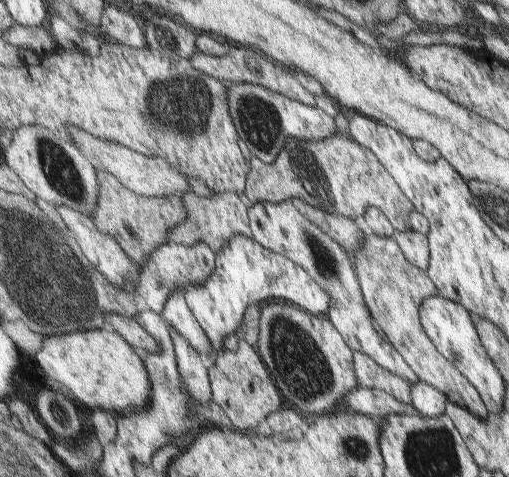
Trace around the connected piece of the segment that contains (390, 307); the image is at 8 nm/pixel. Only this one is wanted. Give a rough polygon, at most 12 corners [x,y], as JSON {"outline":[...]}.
{"outline":[[371,232],[356,272],[376,323],[421,382],[486,407],[423,329],[437,296],[393,237]]}

